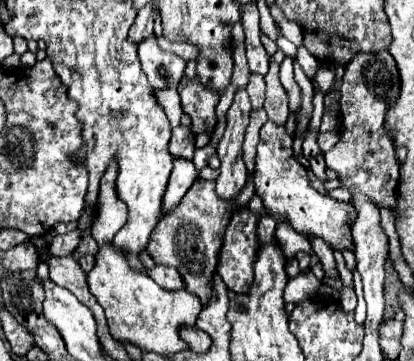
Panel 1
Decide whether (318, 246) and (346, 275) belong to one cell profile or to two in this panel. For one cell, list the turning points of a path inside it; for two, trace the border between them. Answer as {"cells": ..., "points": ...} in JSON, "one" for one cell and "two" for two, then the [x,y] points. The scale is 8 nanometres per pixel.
{"cells":"two","points":[[333,249],[333,256],[335,257],[335,261],[337,263],[337,270],[339,272],[338,275]]}

